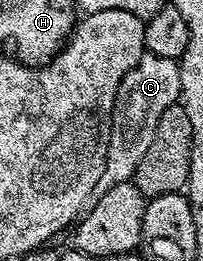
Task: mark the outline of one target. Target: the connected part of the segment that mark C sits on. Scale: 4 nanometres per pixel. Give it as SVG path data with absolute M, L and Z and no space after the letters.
M143 52L141 59L126 72L118 84L114 106L108 114L108 136L104 141L106 162L94 188L95 194L106 193L112 187L133 178L136 167L140 167L140 159L144 159L148 146L152 144L152 135L156 135L156 123L160 123L160 115L164 115L168 107L179 104L182 72L178 61L147 52Z

